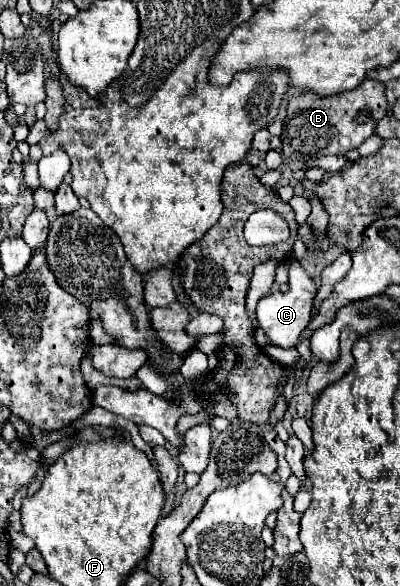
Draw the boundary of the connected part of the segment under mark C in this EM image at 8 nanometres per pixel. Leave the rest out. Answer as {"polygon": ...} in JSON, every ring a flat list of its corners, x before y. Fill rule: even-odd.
{"polygon":[[294,258,290,262,290,290,272,292,272,294,260,298,260,302,258,302,258,324,264,330,264,334,268,336,272,346,280,346,280,348,288,350,298,344,300,334,310,324,310,308,312,308,314,296,316,296,314,282,310,280,310,276,302,268,302,264]]}

